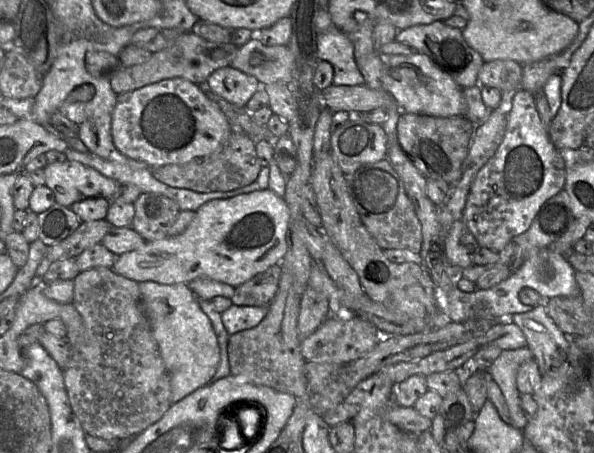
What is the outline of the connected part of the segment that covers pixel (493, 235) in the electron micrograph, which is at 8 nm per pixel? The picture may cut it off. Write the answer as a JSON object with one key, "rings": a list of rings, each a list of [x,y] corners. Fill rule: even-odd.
{"rings":[[[521,88],[507,99],[508,119],[503,139],[494,155],[476,174],[463,210],[462,221],[478,246],[500,252],[514,237],[526,232],[542,205],[565,185],[567,156],[555,148],[535,106],[534,95]]]}

